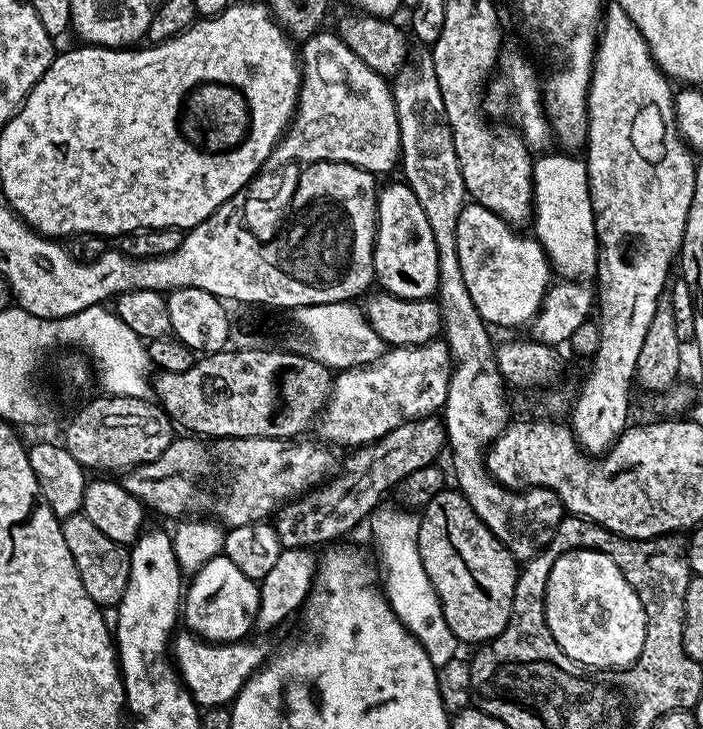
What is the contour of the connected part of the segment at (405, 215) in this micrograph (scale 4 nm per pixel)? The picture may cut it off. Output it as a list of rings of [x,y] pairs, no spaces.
[[[403,182],[388,184],[385,188],[383,185],[379,189],[376,198],[376,249],[374,250],[374,270],[376,271],[376,280],[380,284],[379,287],[391,296],[406,298],[407,300],[427,300],[437,295],[438,278],[440,277],[440,271],[438,270],[438,246],[434,246],[434,233],[430,231],[430,221],[426,219],[426,210],[422,210],[422,202],[418,202],[418,198],[414,198],[414,190],[410,190],[410,186]]]

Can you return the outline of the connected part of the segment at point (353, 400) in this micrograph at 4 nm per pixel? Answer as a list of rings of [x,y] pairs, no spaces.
[[[437,338],[413,348],[392,346],[370,365],[337,371],[332,381],[332,394],[318,417],[319,439],[363,446],[381,440],[407,421],[439,413],[448,401],[453,367],[447,343]]]

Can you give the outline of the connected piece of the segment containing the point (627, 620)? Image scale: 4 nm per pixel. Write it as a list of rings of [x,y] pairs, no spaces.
[[[592,548],[562,552],[553,560],[556,561],[548,568],[544,591],[544,628],[551,643],[582,668],[623,670],[632,667],[642,654],[648,623],[646,610],[634,586],[626,582],[626,574],[622,574],[614,558]]]

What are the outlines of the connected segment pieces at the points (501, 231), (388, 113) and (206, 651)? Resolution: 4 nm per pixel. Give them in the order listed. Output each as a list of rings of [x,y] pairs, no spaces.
[[[475,202],[465,203],[462,214],[458,214],[458,258],[462,266],[462,278],[466,278],[466,290],[470,290],[470,298],[489,326],[497,324],[500,328],[516,328],[519,324],[527,325],[550,287],[550,265],[548,253],[540,245],[539,240],[531,235],[523,236],[523,231],[507,224],[498,214],[486,210]]]
[[[332,30],[315,32],[309,40],[303,41],[298,59],[300,93],[296,99],[296,113],[288,125],[288,131],[280,137],[275,150],[268,155],[263,168],[249,180],[246,189],[246,196],[249,196],[248,208],[256,216],[264,216],[268,211],[277,210],[277,202],[268,197],[272,192],[272,184],[268,180],[276,171],[294,163],[295,160],[300,166],[317,164],[323,160],[342,162],[353,164],[373,174],[388,172],[395,164],[397,167],[401,163],[400,123],[389,81],[374,70],[370,70],[370,66],[366,66],[366,62],[362,62],[362,58],[358,58],[358,54],[354,54],[354,50],[350,50],[350,46],[346,46],[346,42],[342,42]]]
[[[187,630],[175,633],[170,644],[170,656],[188,693],[196,699],[201,709],[231,705],[246,681],[265,663],[264,648],[252,638],[234,644],[214,644],[192,635]]]

